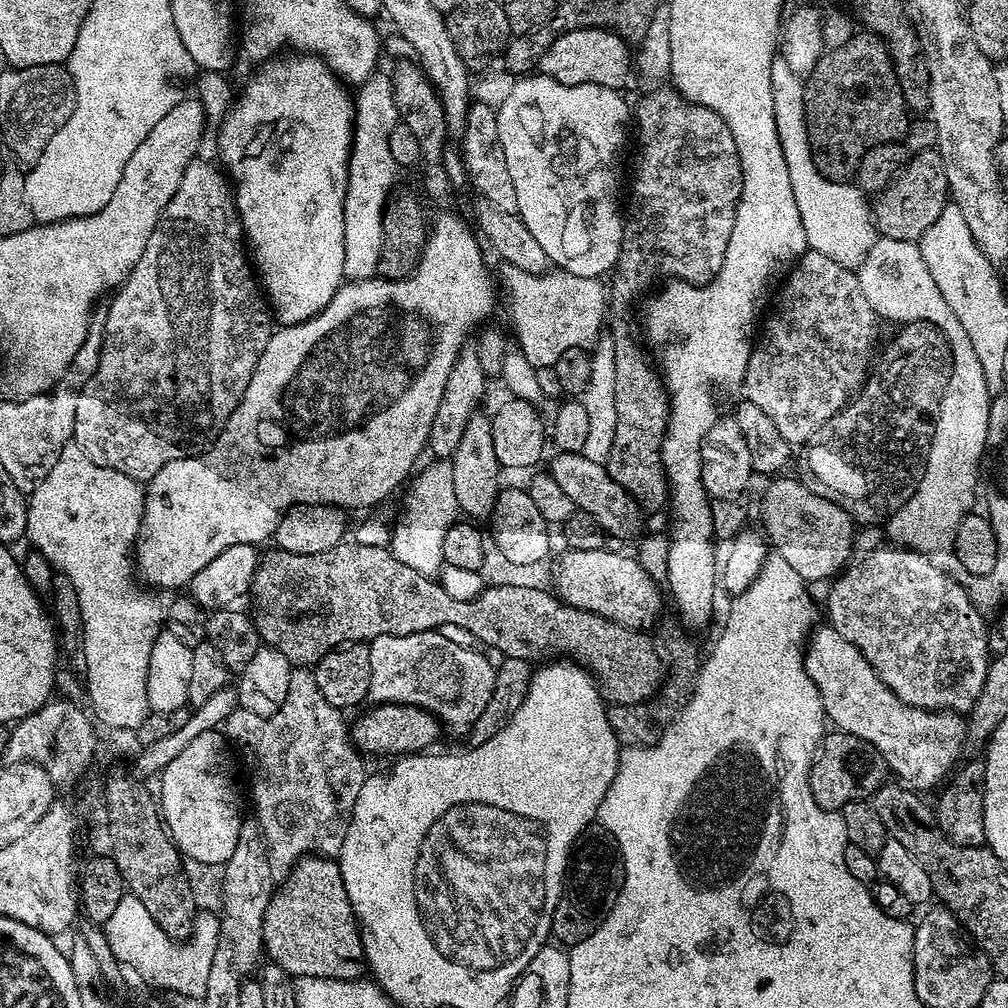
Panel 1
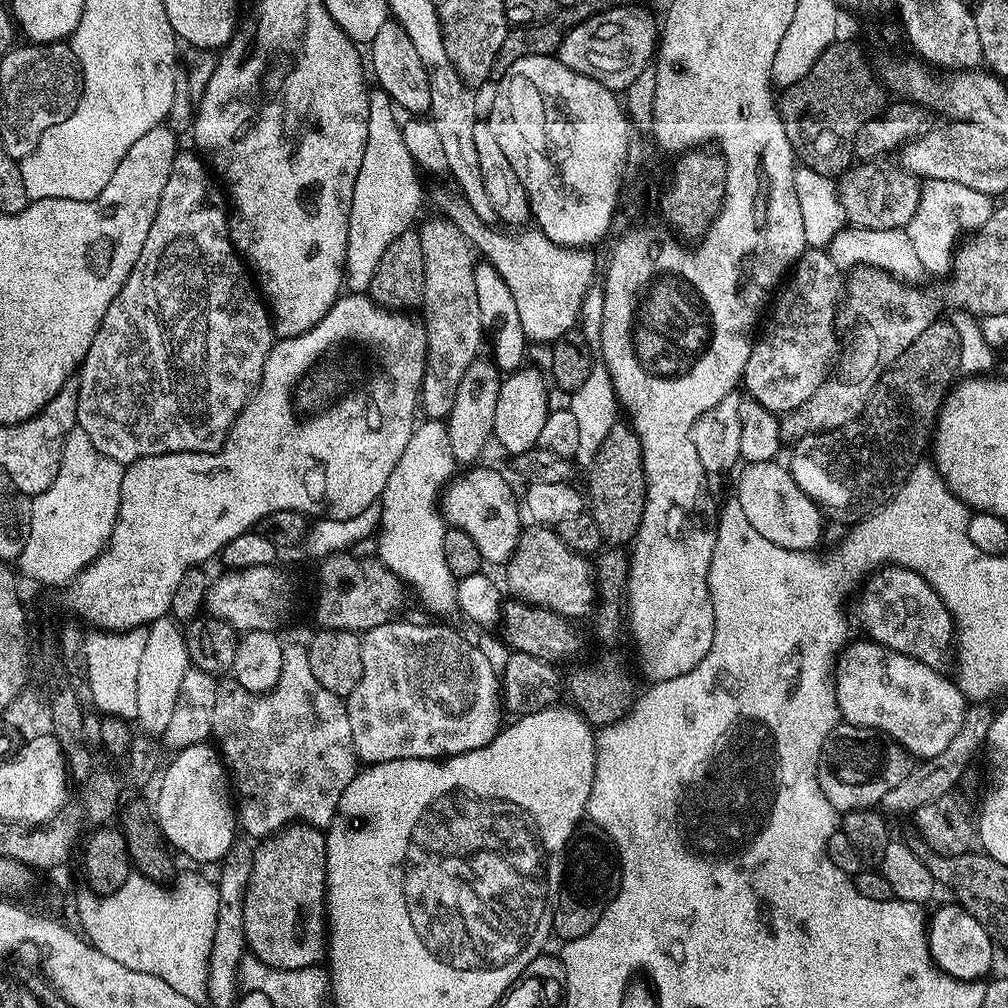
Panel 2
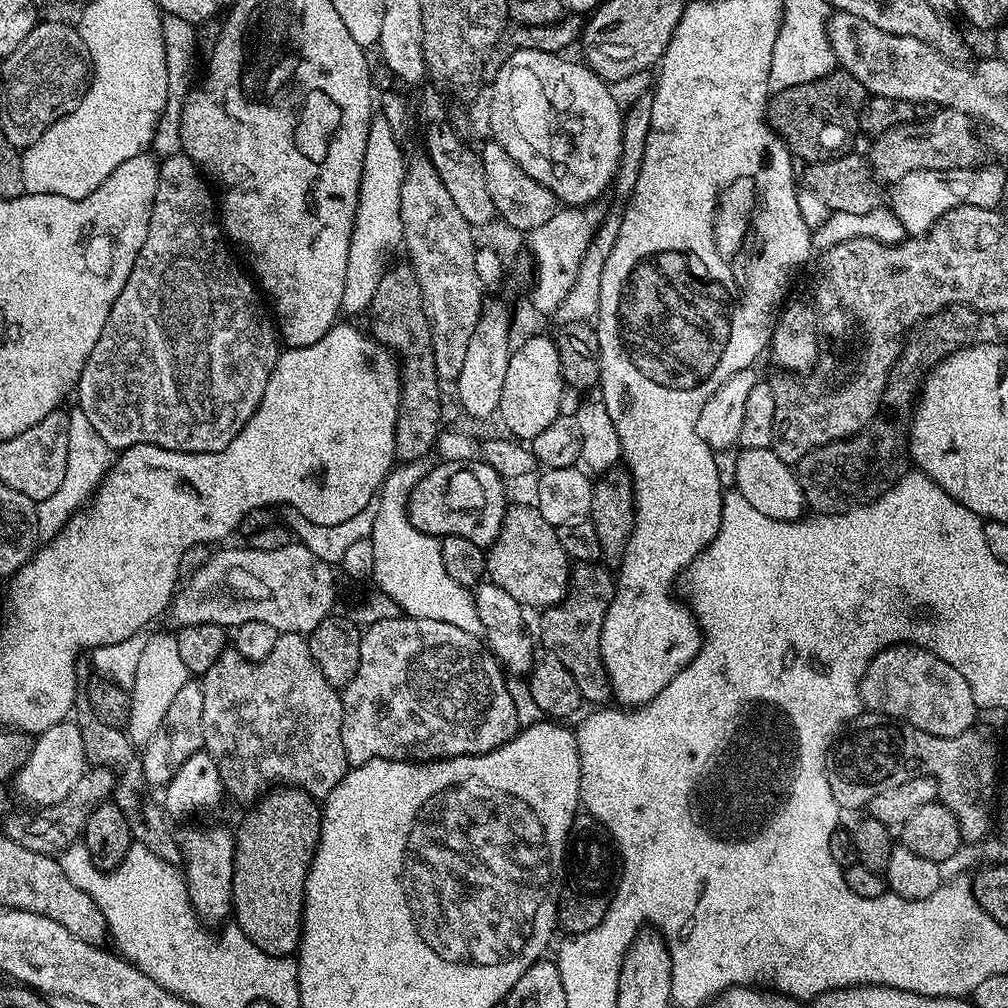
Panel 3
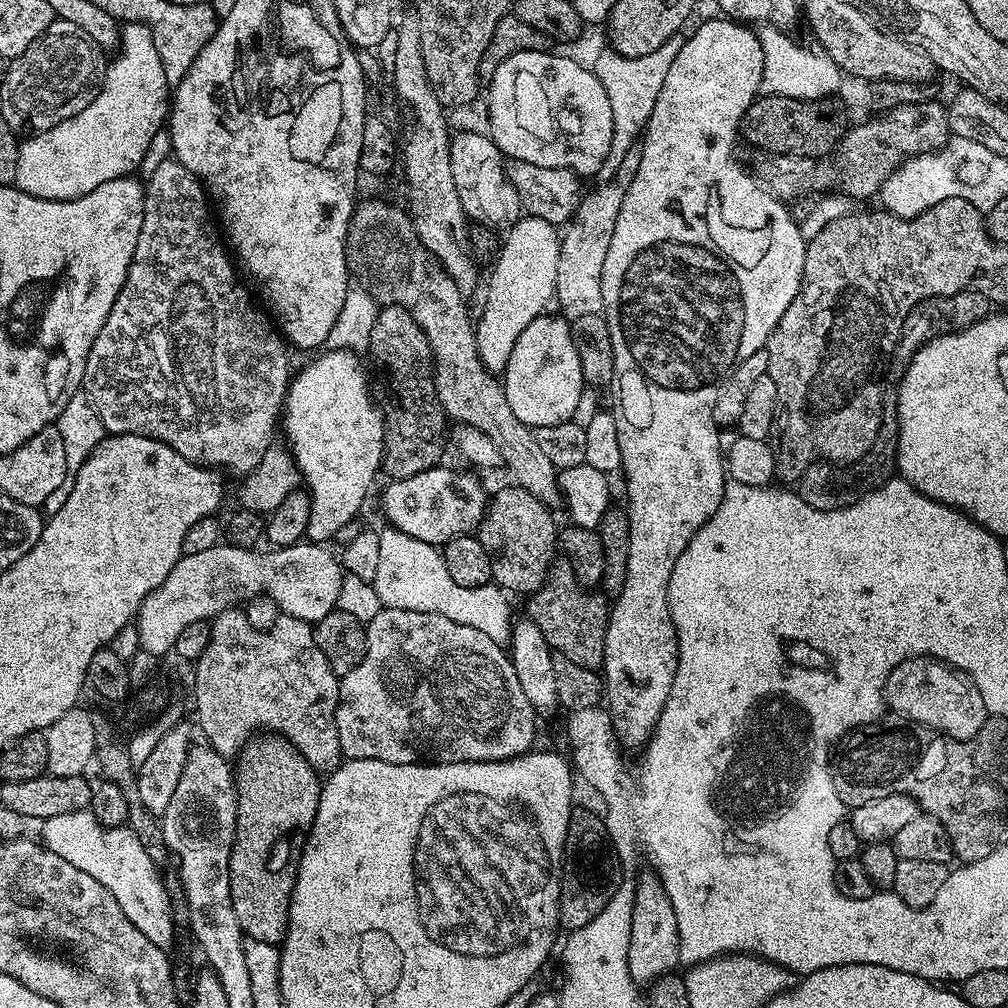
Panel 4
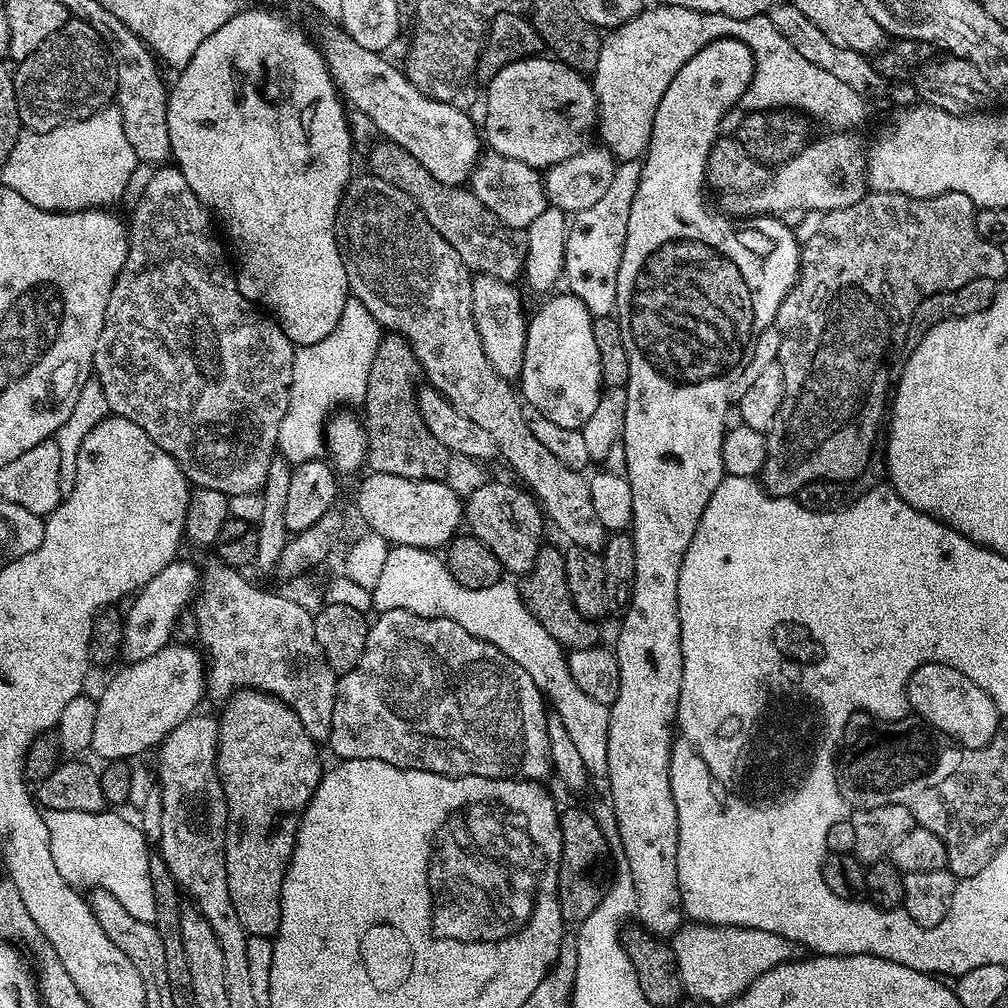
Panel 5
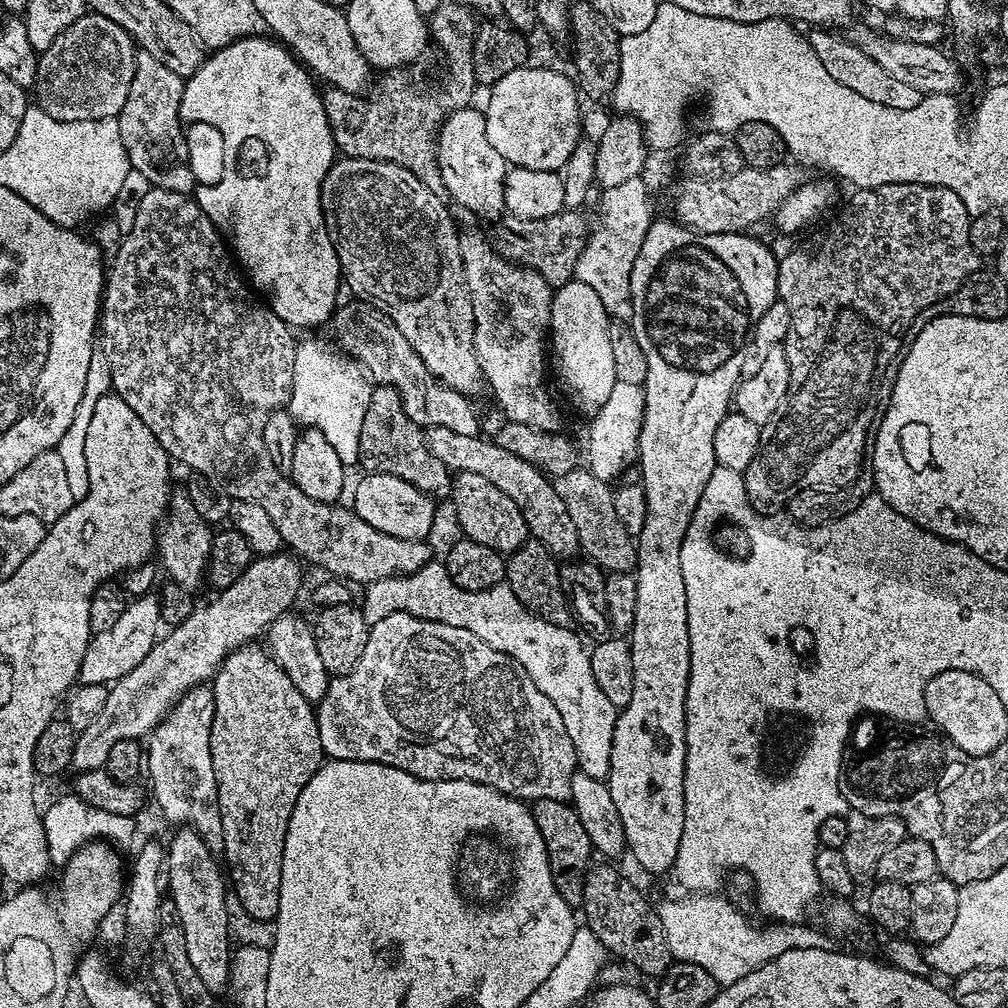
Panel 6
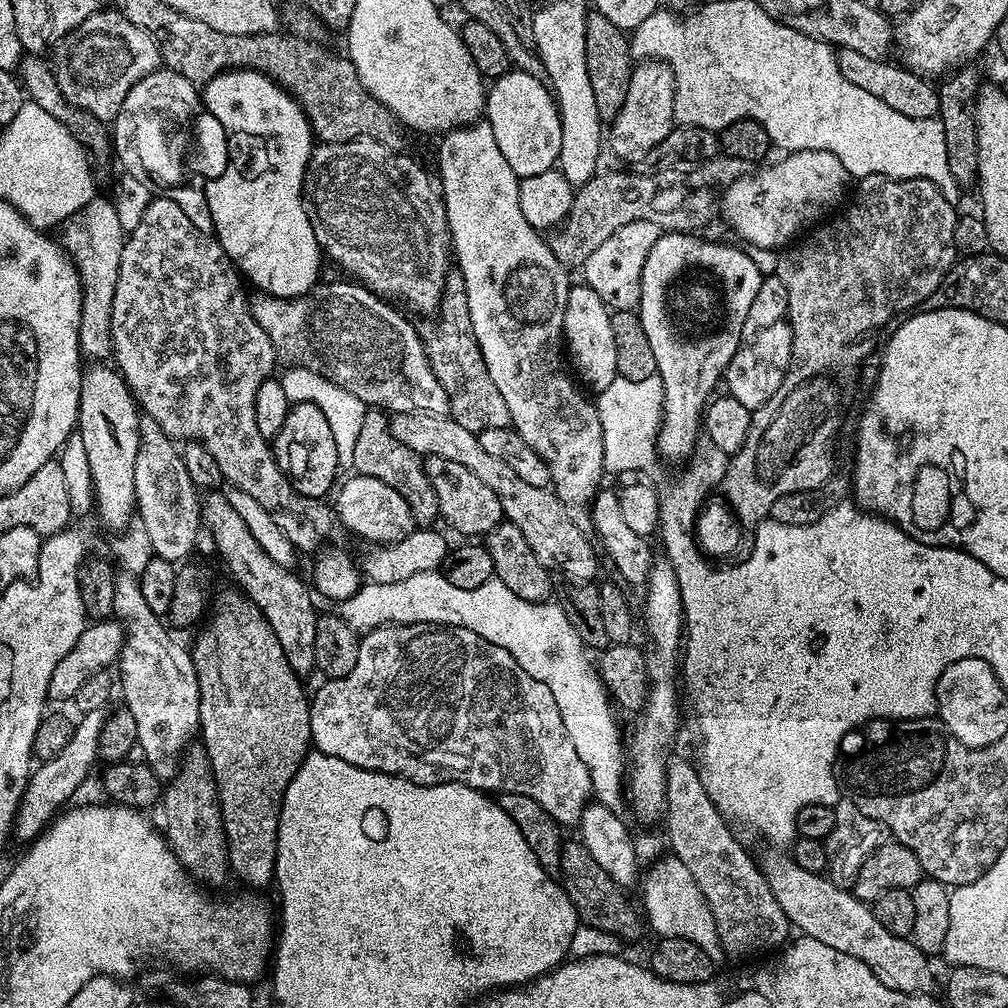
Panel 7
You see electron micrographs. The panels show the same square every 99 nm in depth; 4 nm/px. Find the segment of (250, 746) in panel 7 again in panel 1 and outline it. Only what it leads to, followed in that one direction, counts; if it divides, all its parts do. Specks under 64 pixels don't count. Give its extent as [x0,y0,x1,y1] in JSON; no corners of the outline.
[262,856,365,980]

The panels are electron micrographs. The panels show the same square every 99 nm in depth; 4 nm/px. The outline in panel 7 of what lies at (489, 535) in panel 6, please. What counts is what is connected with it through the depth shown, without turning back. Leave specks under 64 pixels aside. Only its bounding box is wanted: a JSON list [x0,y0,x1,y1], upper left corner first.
[424,456,504,538]

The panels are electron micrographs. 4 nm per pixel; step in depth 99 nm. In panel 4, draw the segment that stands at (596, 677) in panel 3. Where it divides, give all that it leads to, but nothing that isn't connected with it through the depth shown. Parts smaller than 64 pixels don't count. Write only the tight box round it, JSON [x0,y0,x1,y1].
[527,558,610,669]

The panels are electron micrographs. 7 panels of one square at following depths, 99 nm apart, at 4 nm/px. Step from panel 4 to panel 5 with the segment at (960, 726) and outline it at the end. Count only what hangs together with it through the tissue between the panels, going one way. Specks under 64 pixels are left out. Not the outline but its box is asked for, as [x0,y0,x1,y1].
[908,664,1002,748]

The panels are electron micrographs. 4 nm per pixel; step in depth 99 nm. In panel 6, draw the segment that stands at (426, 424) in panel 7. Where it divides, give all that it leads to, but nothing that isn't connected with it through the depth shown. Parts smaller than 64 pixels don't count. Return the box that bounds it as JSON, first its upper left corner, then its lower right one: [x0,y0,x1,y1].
[426,427,581,558]

